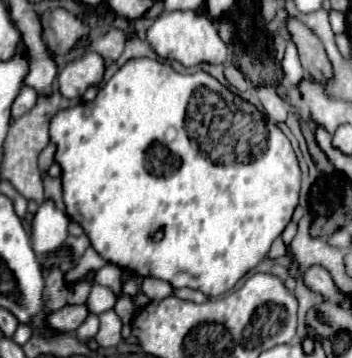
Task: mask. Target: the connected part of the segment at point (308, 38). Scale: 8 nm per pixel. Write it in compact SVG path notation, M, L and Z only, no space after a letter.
M293 17L287 19L287 27L293 37L293 43L299 49L299 57L301 57L301 65L303 65L305 73L309 73L319 83L329 81L333 69L331 69L331 61L319 41L319 37Z

